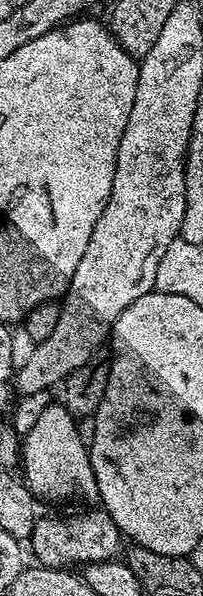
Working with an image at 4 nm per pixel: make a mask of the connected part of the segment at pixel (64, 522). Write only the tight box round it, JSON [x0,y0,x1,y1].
[29,507,125,569]

